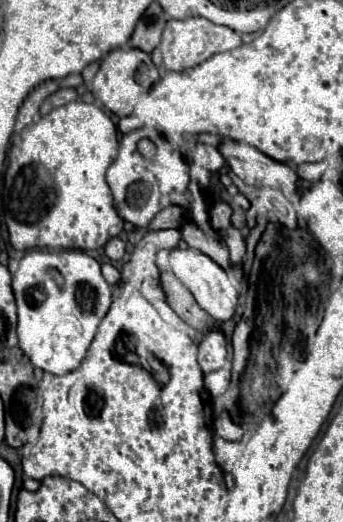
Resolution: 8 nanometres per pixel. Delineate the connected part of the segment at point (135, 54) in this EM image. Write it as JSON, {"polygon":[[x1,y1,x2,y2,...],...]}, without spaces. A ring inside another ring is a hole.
{"polygon":[[115,49,101,59,101,69,97,71,91,89,95,99,111,113,123,117,131,115,141,91,151,89,159,81,159,71,151,61,151,55,139,49]]}

